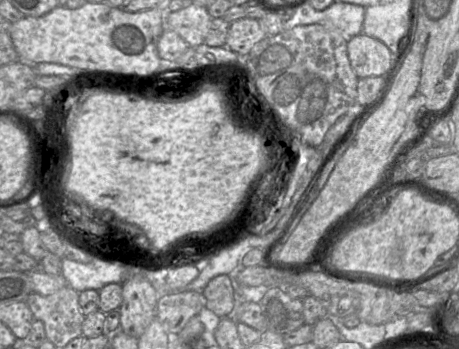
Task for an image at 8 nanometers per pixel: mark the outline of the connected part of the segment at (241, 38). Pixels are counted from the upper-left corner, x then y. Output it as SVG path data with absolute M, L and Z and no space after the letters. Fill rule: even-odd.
M244 17L230 24L225 46L240 56L246 56L266 36L259 20Z

